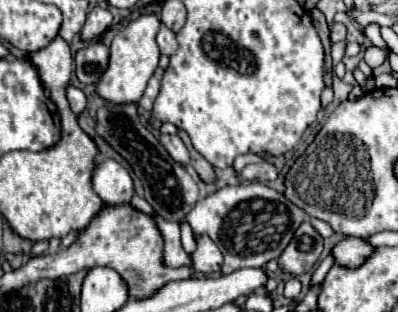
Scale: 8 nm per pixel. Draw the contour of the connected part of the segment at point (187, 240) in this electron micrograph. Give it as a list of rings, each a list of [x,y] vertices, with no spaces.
[[[182,222],[180,226],[182,226],[182,246],[184,246],[184,250],[186,250],[188,254],[192,254],[192,252],[194,252],[194,246],[196,246],[192,228],[190,228],[188,224],[184,224],[184,222]]]

